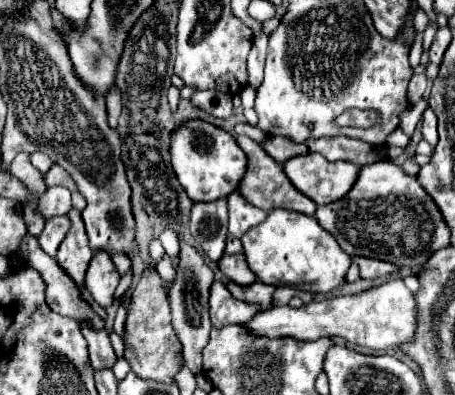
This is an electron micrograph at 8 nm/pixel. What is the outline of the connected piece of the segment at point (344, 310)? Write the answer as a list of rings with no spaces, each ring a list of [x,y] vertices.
[[[390,279],[388,283],[364,291],[360,295],[306,303],[300,309],[284,305],[284,307],[262,311],[256,317],[252,317],[252,321],[248,321],[244,329],[248,329],[248,333],[252,335],[258,337],[262,335],[268,339],[292,337],[300,341],[314,341],[320,337],[336,335],[372,351],[386,351],[386,349],[398,349],[400,345],[414,341],[416,325],[418,325],[416,301],[412,291],[404,285],[402,279]]]

